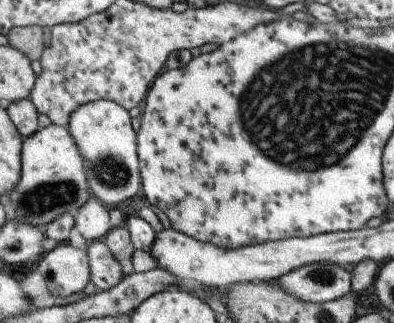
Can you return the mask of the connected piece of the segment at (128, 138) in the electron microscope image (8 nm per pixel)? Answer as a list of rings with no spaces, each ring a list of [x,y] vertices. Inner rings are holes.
[[[110,99],[86,103],[77,108],[67,128],[84,154],[90,190],[104,204],[120,204],[143,189],[138,137],[128,109]]]

